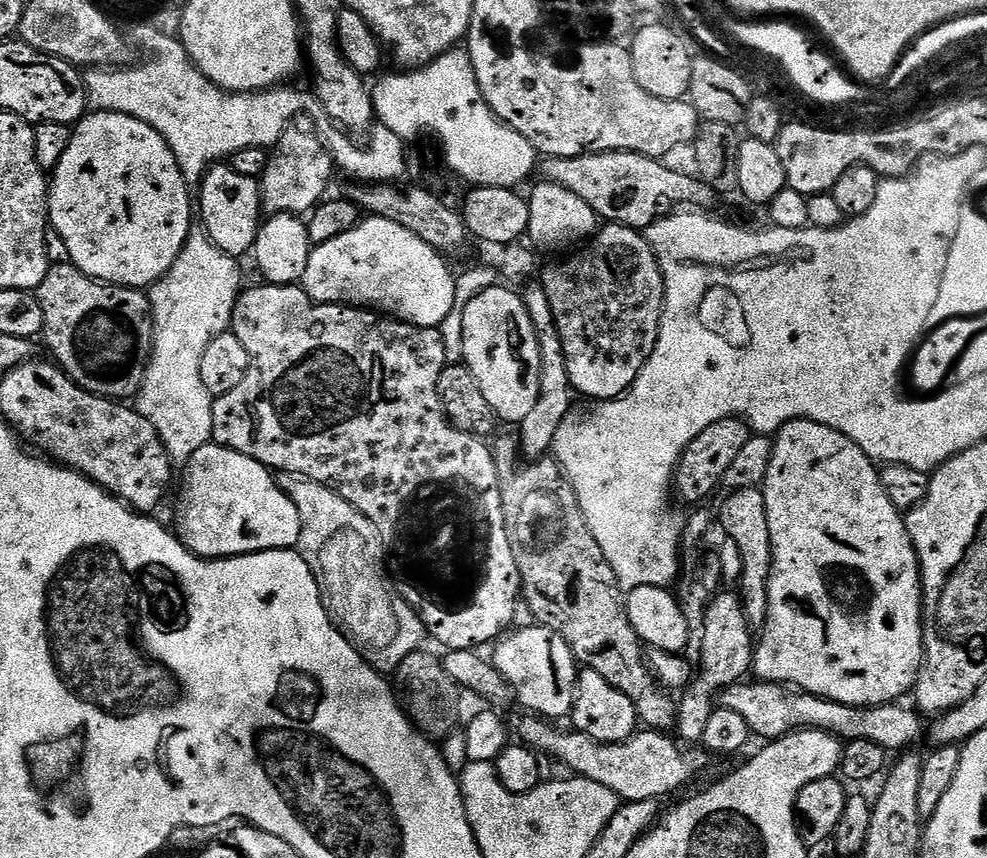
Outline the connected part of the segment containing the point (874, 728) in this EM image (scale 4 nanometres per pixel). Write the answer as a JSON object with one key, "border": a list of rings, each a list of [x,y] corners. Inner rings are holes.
{"border":[[[741,682],[734,684],[721,692],[718,704],[721,708],[734,710],[741,718],[746,718],[746,726],[753,737],[761,736],[761,741],[771,742],[782,740],[791,732],[829,732],[841,742],[856,739],[866,739],[868,742],[877,743],[888,754],[900,754],[911,744],[920,740],[919,711],[911,707],[903,708],[903,703],[882,704],[879,708],[855,708],[842,702],[827,700],[821,696],[811,696],[809,692],[793,690],[783,684],[771,682],[755,682],[748,684]],[[912,711],[912,712],[911,712]],[[904,748],[904,749],[903,749]]]}

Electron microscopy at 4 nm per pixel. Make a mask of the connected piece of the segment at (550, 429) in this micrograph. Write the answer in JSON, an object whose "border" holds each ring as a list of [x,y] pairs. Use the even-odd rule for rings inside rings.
{"border":[[[538,282],[534,283],[529,283],[523,289],[522,295],[539,339],[539,394],[538,402],[534,402],[534,410],[530,410],[530,414],[526,414],[526,418],[519,421],[518,424],[518,428],[520,428],[518,448],[523,455],[524,452],[528,455],[525,457],[529,461],[547,457],[552,452],[552,444],[556,441],[558,426],[562,426],[562,422],[574,408],[574,404],[572,404],[574,389],[570,382],[569,371],[566,370],[565,351],[562,350],[553,310],[550,309],[550,302],[543,285]]]}

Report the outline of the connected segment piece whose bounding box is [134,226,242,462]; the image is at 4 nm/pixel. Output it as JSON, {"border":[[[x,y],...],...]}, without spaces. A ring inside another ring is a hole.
{"border":[[[193,227],[192,233],[184,244],[180,257],[158,283],[151,285],[147,297],[152,303],[152,361],[148,364],[148,373],[139,396],[135,397],[134,407],[143,414],[158,430],[168,455],[176,462],[187,462],[194,453],[212,440],[212,401],[213,396],[202,383],[202,354],[206,346],[214,342],[222,333],[229,331],[232,311],[236,298],[242,291],[240,285],[240,268],[237,257],[228,256],[220,247],[213,244],[203,227]]]}

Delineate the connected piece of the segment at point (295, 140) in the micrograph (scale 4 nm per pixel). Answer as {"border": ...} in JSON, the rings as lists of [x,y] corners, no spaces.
{"border":[[[298,126],[288,128],[268,159],[267,168],[260,178],[261,209],[265,215],[303,215],[311,213],[312,209],[321,203],[327,195],[326,190],[336,174],[335,157],[312,133],[298,129]]]}

